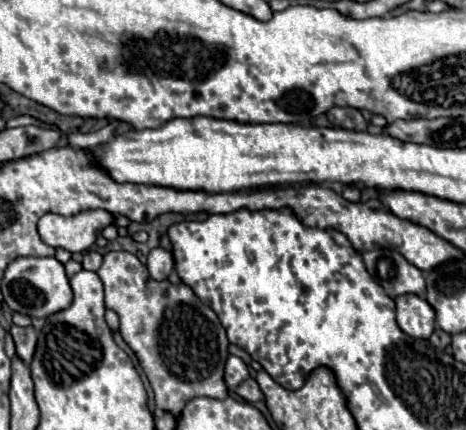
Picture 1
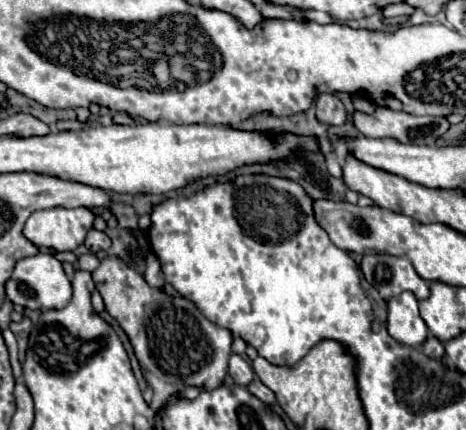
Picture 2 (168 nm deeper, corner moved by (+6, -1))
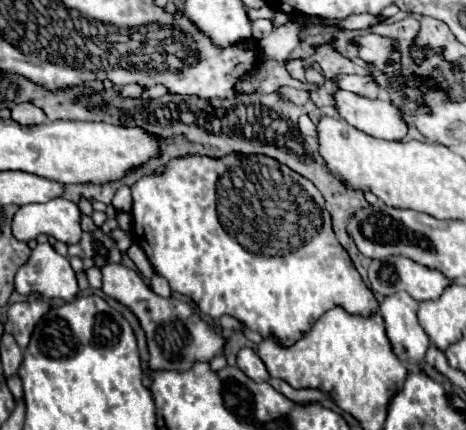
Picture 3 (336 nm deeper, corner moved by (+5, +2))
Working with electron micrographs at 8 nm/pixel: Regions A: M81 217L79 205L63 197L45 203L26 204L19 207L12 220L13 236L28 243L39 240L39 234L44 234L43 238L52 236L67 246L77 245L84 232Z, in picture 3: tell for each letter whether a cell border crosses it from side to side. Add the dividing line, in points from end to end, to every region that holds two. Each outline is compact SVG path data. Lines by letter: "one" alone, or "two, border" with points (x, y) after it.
A: one

